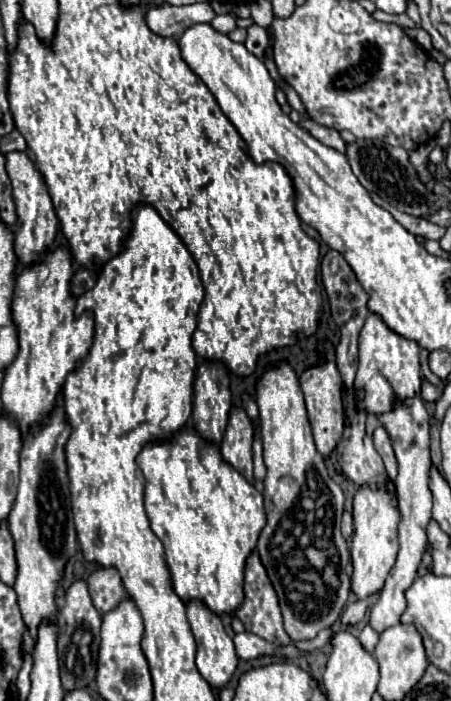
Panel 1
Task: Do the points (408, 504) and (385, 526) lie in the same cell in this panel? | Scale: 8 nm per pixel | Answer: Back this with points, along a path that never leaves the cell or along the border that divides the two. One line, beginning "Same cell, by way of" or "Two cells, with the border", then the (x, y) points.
Two cells, with the border (380, 591), (384, 588), (386, 579), (394, 568), (399, 549), (397, 528), (400, 512), (397, 506), (396, 495)

